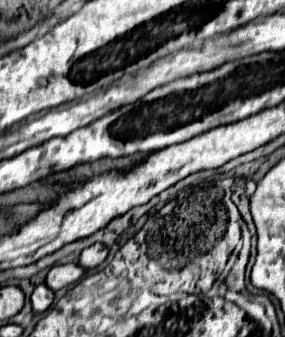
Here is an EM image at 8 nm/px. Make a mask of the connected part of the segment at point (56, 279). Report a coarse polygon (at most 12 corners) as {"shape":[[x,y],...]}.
{"shape":[[77,262],[53,266],[45,284],[53,290],[71,286],[87,270]]}

